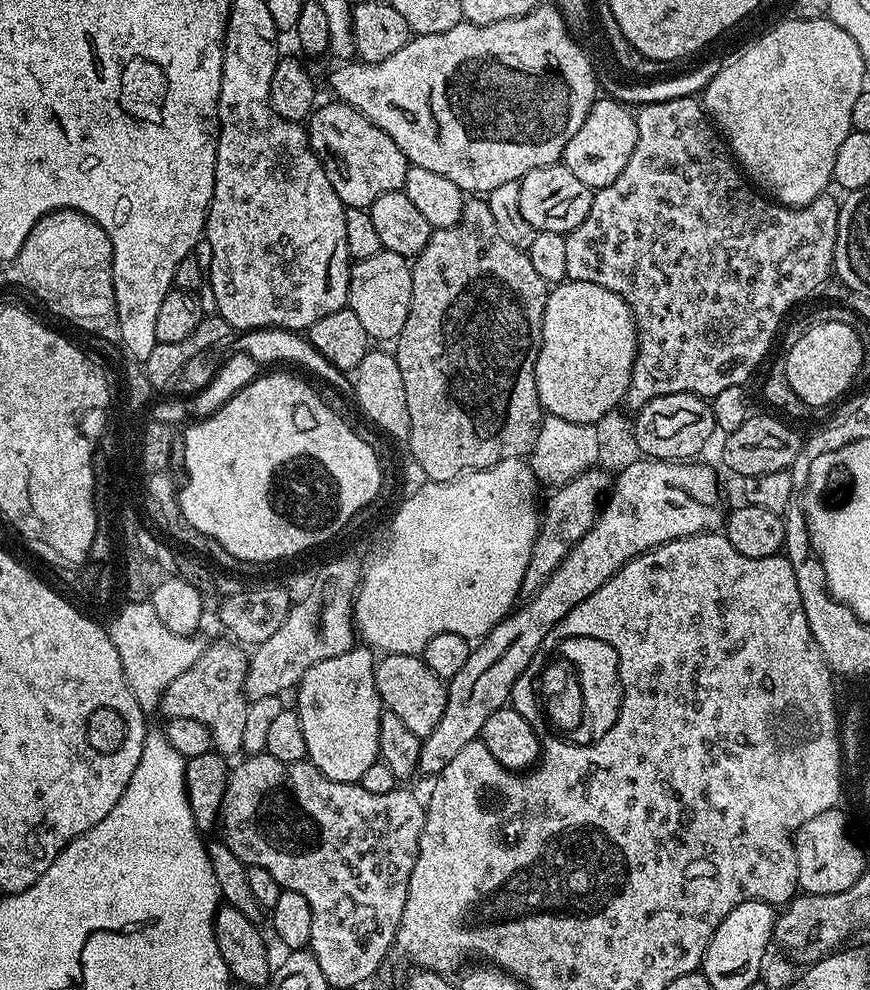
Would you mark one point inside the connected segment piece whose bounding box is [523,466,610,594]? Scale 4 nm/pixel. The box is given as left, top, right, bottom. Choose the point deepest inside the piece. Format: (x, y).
(572, 509)

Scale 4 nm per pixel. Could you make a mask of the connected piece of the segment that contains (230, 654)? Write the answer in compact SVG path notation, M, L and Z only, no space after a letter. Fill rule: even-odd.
M227 643L212 644L209 648L207 645L190 670L178 674L178 678L159 693L158 700L164 718L194 718L194 722L202 722L209 731L213 749L225 758L233 758L239 757L242 752L242 733L250 703L244 694L248 656L239 643Z

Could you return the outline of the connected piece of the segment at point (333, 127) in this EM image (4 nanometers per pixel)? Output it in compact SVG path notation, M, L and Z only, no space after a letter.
M321 103L308 117L308 141L330 178L330 186L334 186L334 194L338 194L344 207L366 210L374 198L403 189L410 165L406 154L398 150L398 142L394 142L386 130L374 126L374 122L354 106L331 103Z

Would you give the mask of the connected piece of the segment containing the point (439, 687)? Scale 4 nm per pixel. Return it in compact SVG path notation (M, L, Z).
M384 654L375 661L376 685L381 705L387 711L398 714L408 729L414 730L422 738L428 736L438 722L442 722L442 710L446 710L448 689L420 656L406 654Z

